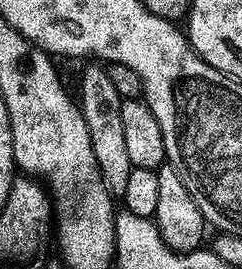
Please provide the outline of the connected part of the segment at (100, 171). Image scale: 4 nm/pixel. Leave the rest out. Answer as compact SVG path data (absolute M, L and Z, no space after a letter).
M95 60L88 61L87 64L83 75L79 78L77 107L83 113L85 128L89 128L91 151L95 157L95 169L98 177L103 185L109 188L112 195L122 196L125 192L125 183L129 180L129 172L133 169L129 164L121 121L121 104L124 99L117 92L113 80L109 80L106 65Z

